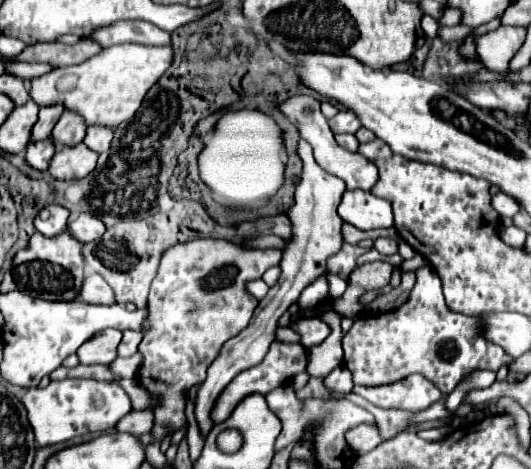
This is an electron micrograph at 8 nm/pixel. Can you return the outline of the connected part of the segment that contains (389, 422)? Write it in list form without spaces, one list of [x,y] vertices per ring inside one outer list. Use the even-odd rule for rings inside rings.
[[[350,394],[348,400],[352,400],[354,404],[362,406],[362,408],[366,408],[368,412],[372,412],[372,416],[376,418],[376,422],[380,426],[380,434],[386,440],[408,428],[408,418],[412,416],[410,412],[404,412],[404,410],[382,410],[382,408],[376,408],[374,404],[368,404],[366,400],[362,400],[356,394]]]

